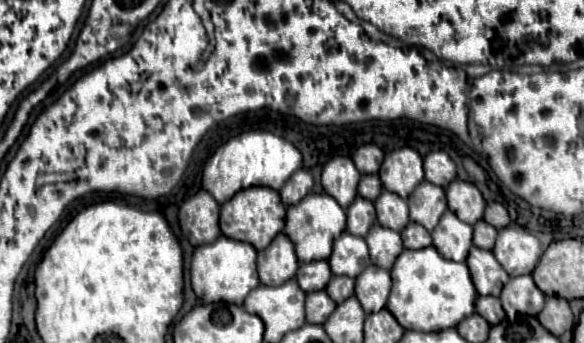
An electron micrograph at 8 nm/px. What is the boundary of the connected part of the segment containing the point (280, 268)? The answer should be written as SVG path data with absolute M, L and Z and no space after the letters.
M278 234L266 250L258 252L258 276L264 286L280 286L282 282L294 278L298 270L298 260L294 254L294 244L286 234Z

